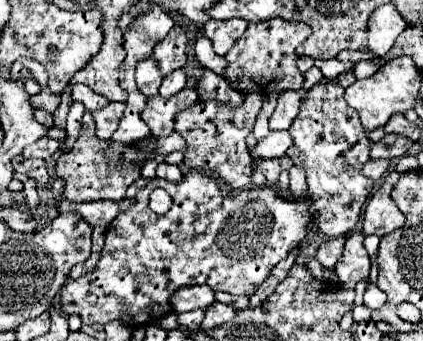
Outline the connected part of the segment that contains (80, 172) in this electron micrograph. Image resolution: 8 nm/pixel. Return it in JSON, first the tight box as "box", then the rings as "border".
{"box":[57,111,185,203],"border":[[[91,111],[83,115],[83,131],[75,143],[75,147],[57,159],[57,171],[67,179],[67,199],[73,203],[87,203],[87,201],[121,201],[127,195],[127,187],[141,177],[141,167],[147,159],[157,155],[167,155],[173,151],[185,151],[183,137],[173,131],[169,137],[157,139],[157,147],[153,153],[145,153],[133,145],[117,143],[117,141],[101,141],[95,135],[95,123]]]}

